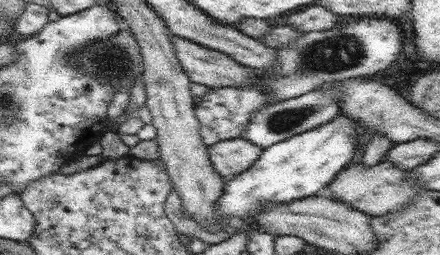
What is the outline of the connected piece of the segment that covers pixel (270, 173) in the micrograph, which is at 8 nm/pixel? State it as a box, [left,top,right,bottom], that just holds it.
[215,114,359,221]

